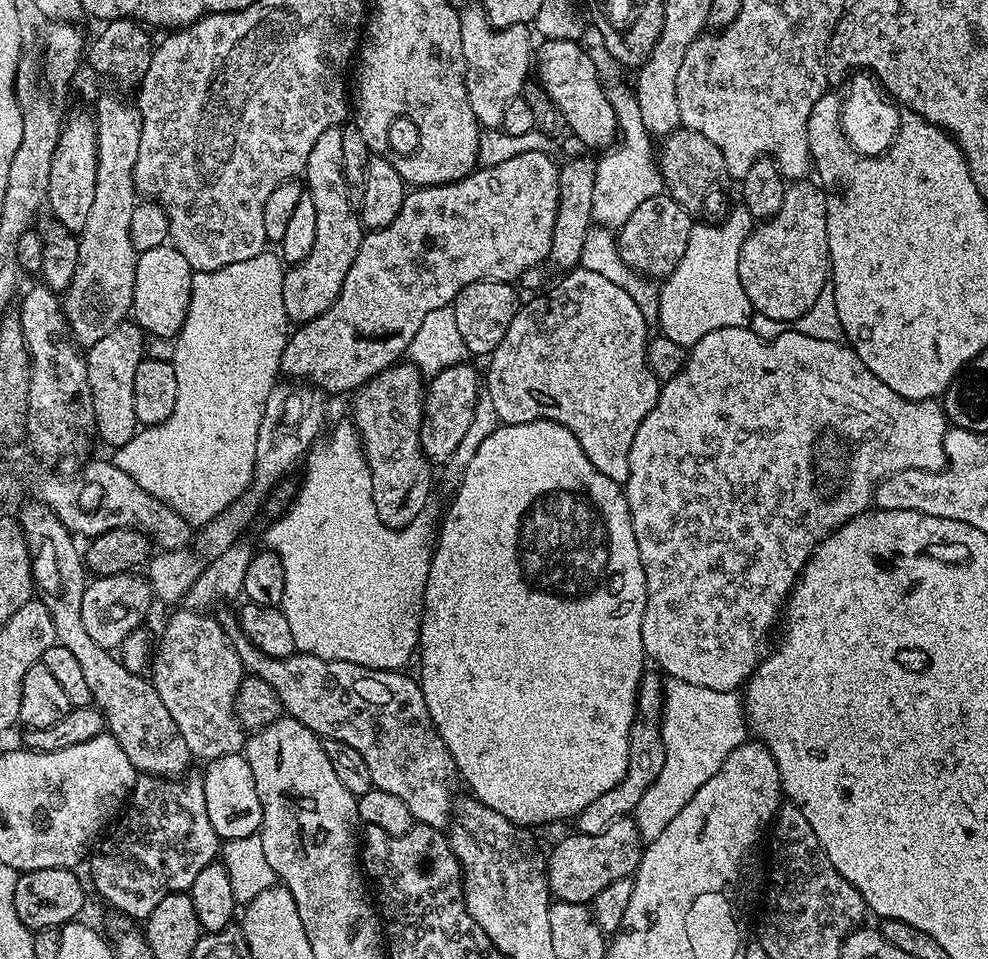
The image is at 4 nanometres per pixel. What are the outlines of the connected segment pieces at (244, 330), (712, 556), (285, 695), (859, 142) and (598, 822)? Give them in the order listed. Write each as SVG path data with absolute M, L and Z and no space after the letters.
M283 259L277 264L234 262L213 272L193 271L188 316L180 332L174 337L175 350L171 362L174 366L174 378L178 378L178 399L174 401L174 410L170 418L166 418L166 422L141 427L136 436L130 438L130 442L126 442L126 446L115 449L114 463L118 466L118 470L126 470L126 474L130 474L130 478L134 478L134 482L138 482L142 490L169 504L179 516L183 516L193 526L209 524L218 514L222 514L222 510L229 508L244 493L252 480L258 426L262 426L262 414L266 410L266 398L270 398L274 378L281 375L282 350L286 350L286 342L290 335L290 321L286 314L286 306L282 302L285 271L286 265Z
M745 326L742 328L714 330L710 334L706 334L706 338L702 338L697 344L691 345L688 353L688 361L684 363L682 370L678 374L674 374L674 378L663 381L654 410L650 410L650 414L646 414L646 418L642 418L642 426L638 426L638 434L634 434L634 442L630 446L630 474L628 475L628 481L622 485L624 496L628 500L632 525L634 526L634 538L638 542L638 554L642 558L642 566L646 574L648 605L642 618L642 646L644 647L645 657L651 663L653 660L665 672L665 677L673 680L690 682L694 686L706 686L706 690L737 691L747 681L748 677L755 672L756 665L760 663L762 659L760 648L765 647L764 649L767 649L769 647L768 631L775 626L776 619L782 616L782 609L787 605L788 598L791 596L792 590L800 578L800 573L803 572L804 567L808 564L808 560L812 557L814 549L829 534L836 532L846 522L850 522L850 518L869 511L870 505L873 503L872 491L876 489L876 485L890 474L897 472L899 468L925 468L931 472L939 472L941 468L945 467L945 435L946 417L944 415L943 403L939 399L907 400L906 398L902 398L902 394L894 394L894 390L890 390L890 386L886 386L886 382L874 378L874 374L870 374L870 370L866 370L866 362L862 362L862 358L858 358L855 350L850 346L845 346L841 341L822 341L820 338L808 337L806 334L795 330L785 330L780 336L776 336L772 340L763 340L762 338L758 338L758 334L752 332L751 327Z
M228 612L219 613L219 622L224 633L231 640L238 658L242 662L245 673L260 676L262 682L270 682L270 686L280 699L281 709L292 716L302 726L324 740L346 742L346 746L354 746L358 754L370 769L370 778L374 788L386 790L386 794L395 794L401 802L406 802L413 821L441 830L449 827L454 811L454 795L452 787L458 784L456 763L452 761L450 750L442 742L438 730L432 725L430 710L426 710L426 698L420 689L419 679L412 680L400 670L387 672L377 668L358 666L354 662L338 662L311 656L305 652L296 652L286 658L274 658L262 654L246 638L237 617Z
M852 74L841 88L836 86L831 91L835 99L837 129L849 148L861 159L882 158L896 152L896 146L901 145L900 132L908 109L899 104L879 80L868 74Z
M652 680L641 683L640 691L636 698L636 717L632 720L632 729L628 735L628 769L622 778L622 782L618 782L618 786L614 786L614 790L606 790L606 794L602 794L602 798L597 798L594 802L590 802L590 806L586 806L586 810L582 810L574 817L575 831L579 834L602 834L614 823L615 820L622 820L631 817L636 811L638 802L642 798L642 794L646 794L646 790L658 778L658 774L662 770L662 762L664 761L664 743L660 737L660 717L662 715L662 684L661 681Z

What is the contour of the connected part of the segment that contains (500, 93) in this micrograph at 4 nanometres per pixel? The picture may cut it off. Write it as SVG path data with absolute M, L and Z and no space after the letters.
M469 6L460 12L460 29L462 54L468 64L466 90L470 98L470 110L474 110L474 118L480 123L481 129L499 129L506 106L510 106L513 98L523 93L529 79L530 65L534 60L533 33L522 24L509 28L492 27L488 15L480 6Z

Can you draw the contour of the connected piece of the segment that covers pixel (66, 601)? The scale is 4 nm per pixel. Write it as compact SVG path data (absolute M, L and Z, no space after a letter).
M39 498L26 501L21 506L20 512L18 511L18 519L26 534L26 542L30 550L35 595L46 606L46 610L50 610L50 618L54 618L56 643L66 646L66 650L70 650L70 654L74 654L74 658L80 664L86 683L90 686L92 704L104 713L107 731L116 739L118 746L122 746L126 758L130 758L137 773L146 776L183 777L189 771L188 763L193 763L194 757L186 746L186 738L178 734L178 726L174 726L174 718L170 718L170 710L166 710L162 698L158 698L158 690L151 679L147 675L126 670L123 662L109 649L98 646L98 642L90 638L86 630L86 622L82 622L82 594L88 589L90 576L86 571L81 549L79 547L76 549L77 537L68 531L68 527L61 522L58 514L54 514L54 510L50 510L50 506L46 506Z

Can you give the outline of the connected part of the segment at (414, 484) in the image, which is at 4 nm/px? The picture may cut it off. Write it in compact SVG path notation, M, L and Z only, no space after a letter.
M397 362L382 370L356 389L352 400L351 423L356 425L360 445L364 447L364 458L372 475L372 493L378 518L387 528L405 528L430 502L432 492L432 468L420 445L420 427L424 421L424 393L426 380L410 362Z

